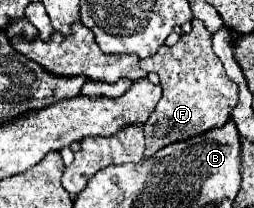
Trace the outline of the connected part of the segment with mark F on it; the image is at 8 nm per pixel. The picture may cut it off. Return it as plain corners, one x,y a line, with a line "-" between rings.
194,19
192,31
182,35
174,47
162,45
156,57
148,57
148,61
140,61
144,71
154,71
160,77
162,99
156,109
150,113
150,119
144,123
146,135
146,157
152,157
158,149
194,137
196,133
204,133
212,127
224,125
230,117
232,109
238,103
238,87
228,79
220,59
212,51
210,33
204,29
204,23

